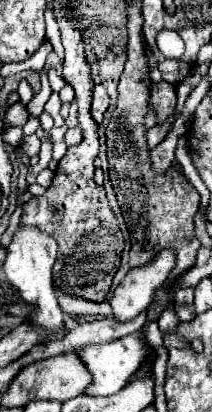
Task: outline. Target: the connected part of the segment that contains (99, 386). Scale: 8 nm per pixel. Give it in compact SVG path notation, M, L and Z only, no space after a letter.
M136 332L136 334L128 334L120 340L112 340L108 344L90 344L84 348L74 350L86 364L88 372L92 374L92 386L88 386L86 394L88 396L112 396L116 394L120 388L124 388L128 384L128 380L144 366L144 364L152 364L156 360L156 350L146 342L146 338Z

